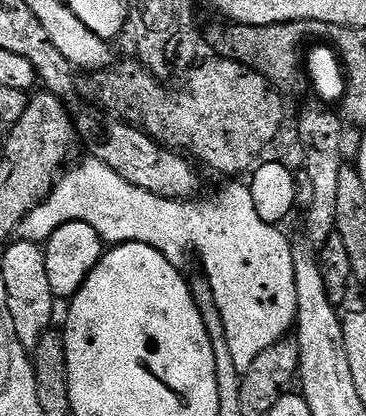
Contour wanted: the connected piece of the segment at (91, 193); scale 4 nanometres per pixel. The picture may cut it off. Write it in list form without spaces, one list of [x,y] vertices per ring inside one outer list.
[[[89,155],[83,157],[83,161],[80,162],[75,169],[67,168],[65,172],[59,176],[58,180],[54,183],[54,190],[47,195],[45,201],[41,201],[41,203],[23,219],[21,225],[18,226],[17,232],[17,236],[21,238],[21,240],[45,243],[54,232],[60,227],[64,227],[64,223],[72,223],[75,221],[76,223],[88,223],[88,227],[96,227],[96,231],[102,236],[103,242],[109,243],[111,246],[126,245],[129,241],[144,243],[148,247],[160,251],[160,255],[167,257],[173,265],[176,266],[181,266],[183,264],[182,260],[186,257],[186,252],[188,252],[190,248],[194,248],[195,251],[198,252],[199,259],[202,260],[202,269],[206,272],[207,277],[205,277],[205,280],[209,284],[216,307],[220,311],[220,319],[224,323],[224,335],[228,343],[228,351],[232,351],[232,363],[236,363],[236,367],[240,371],[250,367],[252,361],[256,359],[265,348],[272,347],[273,344],[281,341],[282,338],[285,338],[287,334],[293,330],[297,322],[298,300],[295,297],[295,263],[292,262],[292,241],[291,238],[288,239],[281,233],[281,228],[279,228],[278,225],[264,223],[264,219],[260,219],[260,215],[256,215],[256,203],[252,203],[252,191],[250,190],[249,184],[242,182],[241,185],[241,180],[231,180],[229,182],[231,185],[224,186],[223,189],[215,195],[214,201],[199,200],[197,203],[193,200],[184,202],[169,201],[166,197],[157,197],[148,191],[144,191],[140,187],[132,187],[132,183],[120,179],[120,175],[116,175],[116,171],[112,171],[112,167],[104,167],[104,163],[100,163],[100,159]]]

